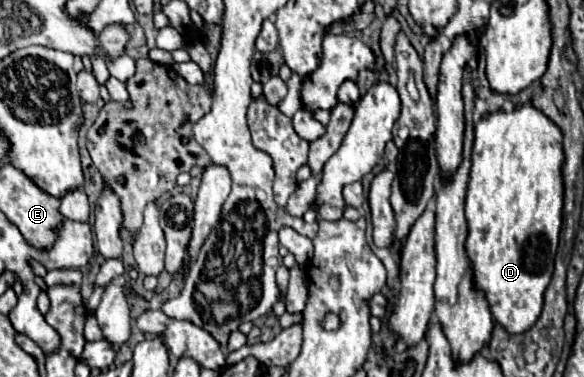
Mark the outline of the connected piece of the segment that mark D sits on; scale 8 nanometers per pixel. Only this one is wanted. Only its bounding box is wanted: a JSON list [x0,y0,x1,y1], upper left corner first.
[466,101,564,333]

